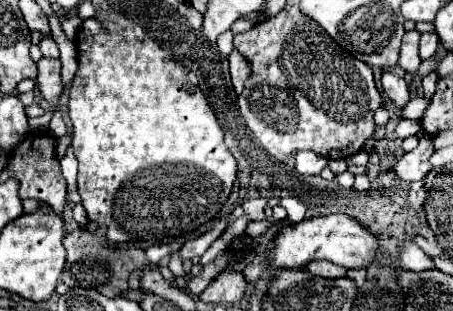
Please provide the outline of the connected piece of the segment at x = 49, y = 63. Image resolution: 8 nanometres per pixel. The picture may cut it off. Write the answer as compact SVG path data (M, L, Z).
M41 59L37 63L39 75L37 75L37 87L43 95L43 99L57 103L57 97L61 95L63 83L61 83L61 61L59 59Z

